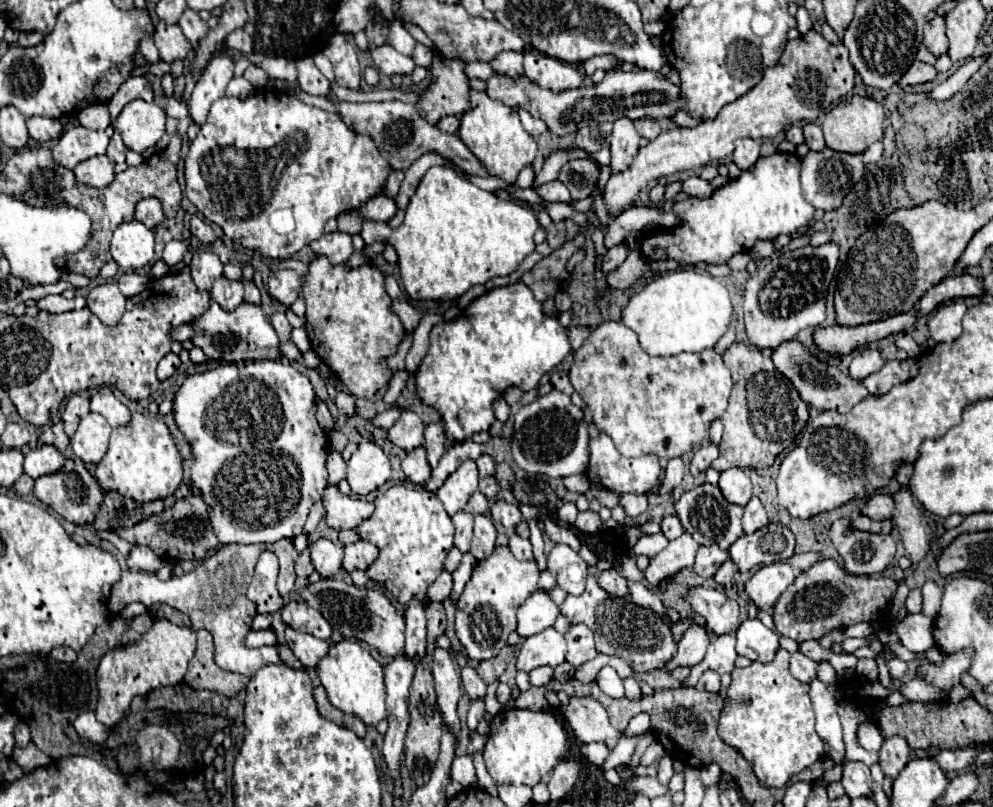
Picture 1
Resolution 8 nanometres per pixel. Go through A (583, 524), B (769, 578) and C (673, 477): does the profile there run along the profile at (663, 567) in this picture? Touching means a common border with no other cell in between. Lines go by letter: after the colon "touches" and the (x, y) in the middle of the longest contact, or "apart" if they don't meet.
A: apart
B: apart
C: apart

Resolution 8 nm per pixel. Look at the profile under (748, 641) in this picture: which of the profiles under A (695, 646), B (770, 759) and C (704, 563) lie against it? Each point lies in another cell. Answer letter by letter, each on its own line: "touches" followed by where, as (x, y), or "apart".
A: apart
B: touches (768, 662)
C: apart

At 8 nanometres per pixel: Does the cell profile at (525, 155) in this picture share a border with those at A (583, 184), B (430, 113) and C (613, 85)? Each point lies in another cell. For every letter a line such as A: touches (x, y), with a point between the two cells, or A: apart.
A: apart
B: touches (469, 103)
C: touches (497, 100)

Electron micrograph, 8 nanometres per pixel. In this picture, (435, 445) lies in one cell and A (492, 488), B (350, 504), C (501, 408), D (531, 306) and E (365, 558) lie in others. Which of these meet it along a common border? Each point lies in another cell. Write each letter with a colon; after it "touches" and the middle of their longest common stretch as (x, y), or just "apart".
A: apart
B: apart
C: apart
D: touches (444, 431)
E: apart

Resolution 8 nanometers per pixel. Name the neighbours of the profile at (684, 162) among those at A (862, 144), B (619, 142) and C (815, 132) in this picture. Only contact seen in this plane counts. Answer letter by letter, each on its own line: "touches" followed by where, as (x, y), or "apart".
A: touches (831, 106)
B: touches (630, 166)
C: touches (810, 122)

